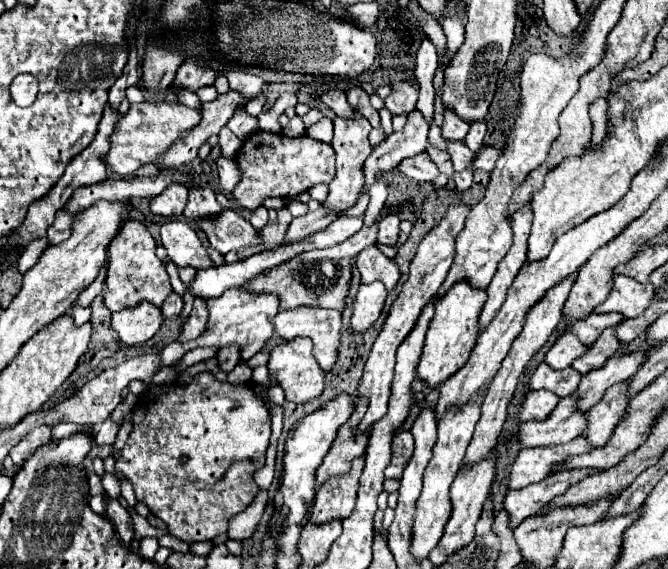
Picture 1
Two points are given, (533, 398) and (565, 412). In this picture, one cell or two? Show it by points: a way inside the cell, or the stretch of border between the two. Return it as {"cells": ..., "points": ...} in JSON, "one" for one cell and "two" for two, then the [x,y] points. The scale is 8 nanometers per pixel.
{"cells":"two","points":[[521,422],[546,420],[556,409],[561,399]]}

